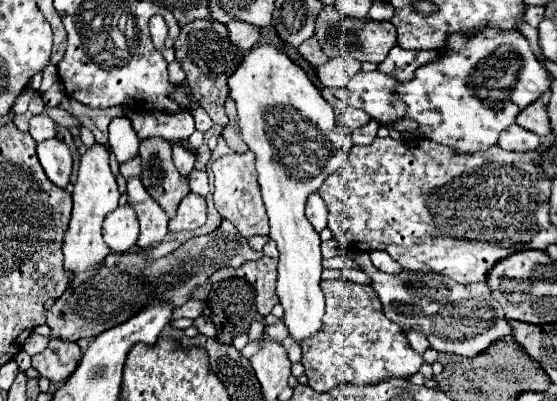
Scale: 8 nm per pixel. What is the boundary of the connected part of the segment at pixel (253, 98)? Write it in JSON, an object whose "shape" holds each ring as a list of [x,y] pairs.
{"shape":[[[258,44],[248,50],[236,68],[236,72],[228,78],[230,98],[238,106],[238,124],[240,136],[248,144],[248,148],[256,154],[256,170],[258,170],[258,184],[262,188],[264,206],[270,218],[270,238],[278,244],[280,260],[278,260],[278,282],[276,294],[284,308],[284,324],[288,334],[294,342],[302,344],[308,338],[314,338],[320,332],[322,318],[324,318],[324,294],[320,290],[320,274],[322,274],[322,254],[320,254],[320,236],[312,230],[304,214],[304,204],[308,194],[316,192],[324,178],[336,172],[348,158],[352,140],[348,136],[338,136],[334,132],[336,118],[332,106],[322,98],[320,90],[310,82],[308,74],[296,66],[286,54],[276,50],[272,44]]]}

